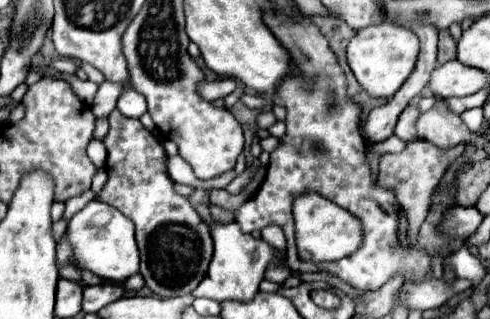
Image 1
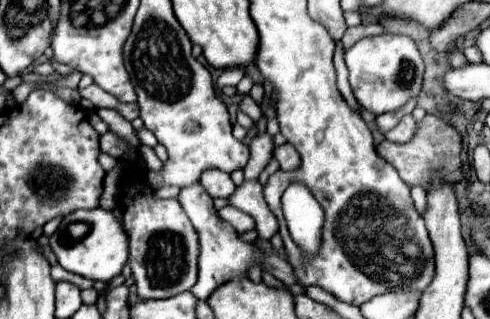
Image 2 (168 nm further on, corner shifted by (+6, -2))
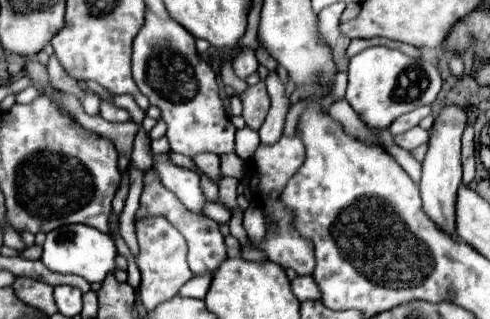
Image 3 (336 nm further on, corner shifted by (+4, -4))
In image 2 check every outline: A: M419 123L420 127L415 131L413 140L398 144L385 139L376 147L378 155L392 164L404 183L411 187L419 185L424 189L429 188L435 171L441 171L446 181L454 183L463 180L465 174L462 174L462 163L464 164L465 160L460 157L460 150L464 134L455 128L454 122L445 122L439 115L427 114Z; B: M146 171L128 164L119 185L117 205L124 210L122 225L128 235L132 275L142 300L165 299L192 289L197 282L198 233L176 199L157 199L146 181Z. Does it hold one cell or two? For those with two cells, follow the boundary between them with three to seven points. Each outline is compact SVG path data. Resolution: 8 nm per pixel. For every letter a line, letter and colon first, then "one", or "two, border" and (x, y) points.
A: one
B: one

